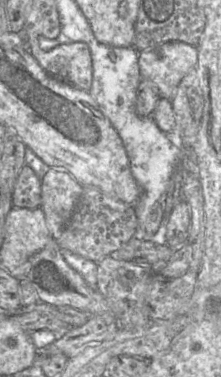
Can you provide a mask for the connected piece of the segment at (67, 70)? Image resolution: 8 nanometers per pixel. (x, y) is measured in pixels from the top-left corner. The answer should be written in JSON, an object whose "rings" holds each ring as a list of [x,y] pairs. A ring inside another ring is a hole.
{"rings":[[[37,39],[25,40],[28,50],[49,75],[89,92],[92,86],[92,62],[85,43],[62,44],[50,51],[42,51]]]}

